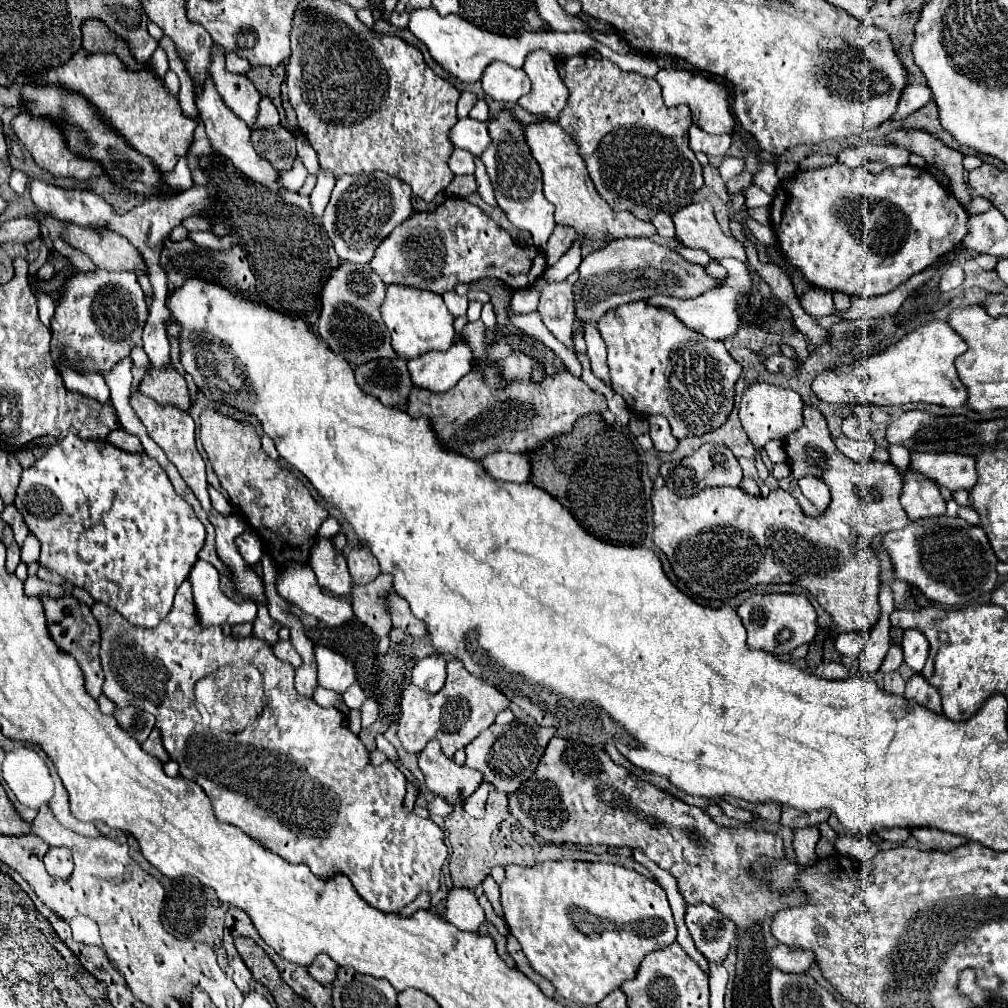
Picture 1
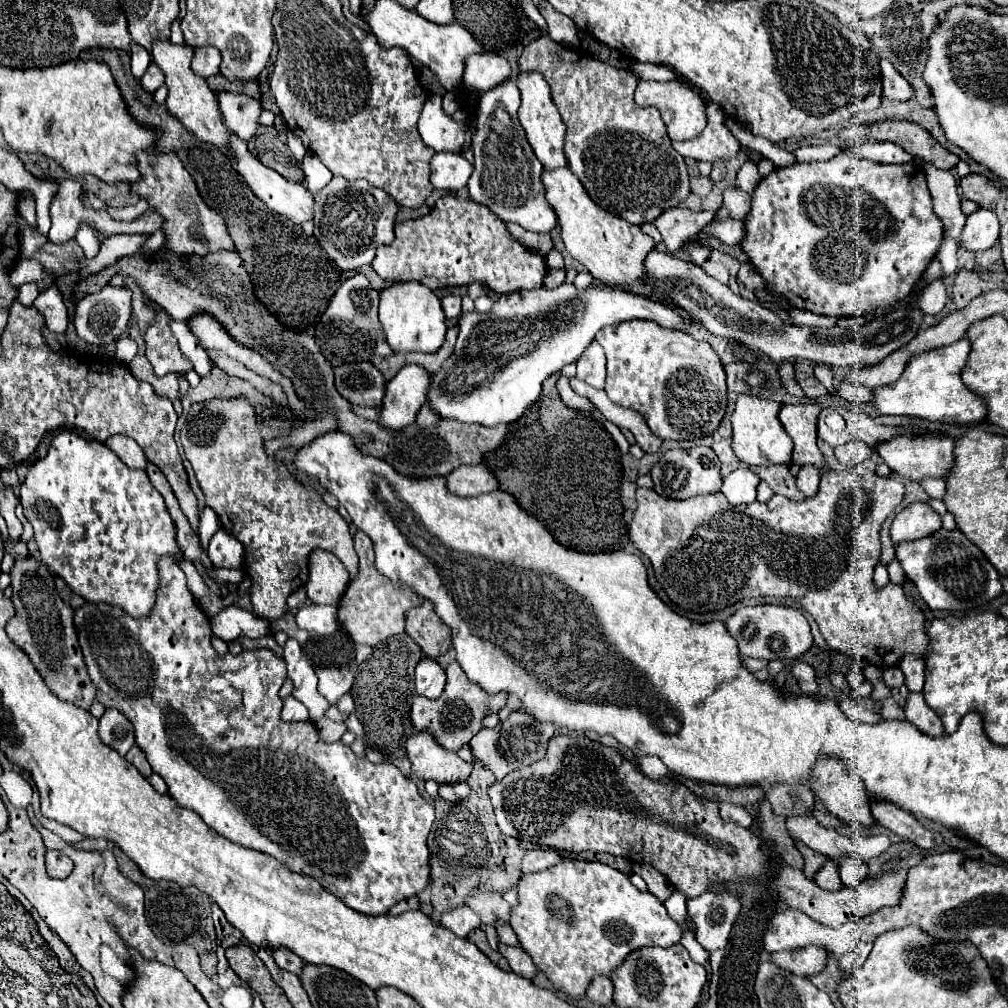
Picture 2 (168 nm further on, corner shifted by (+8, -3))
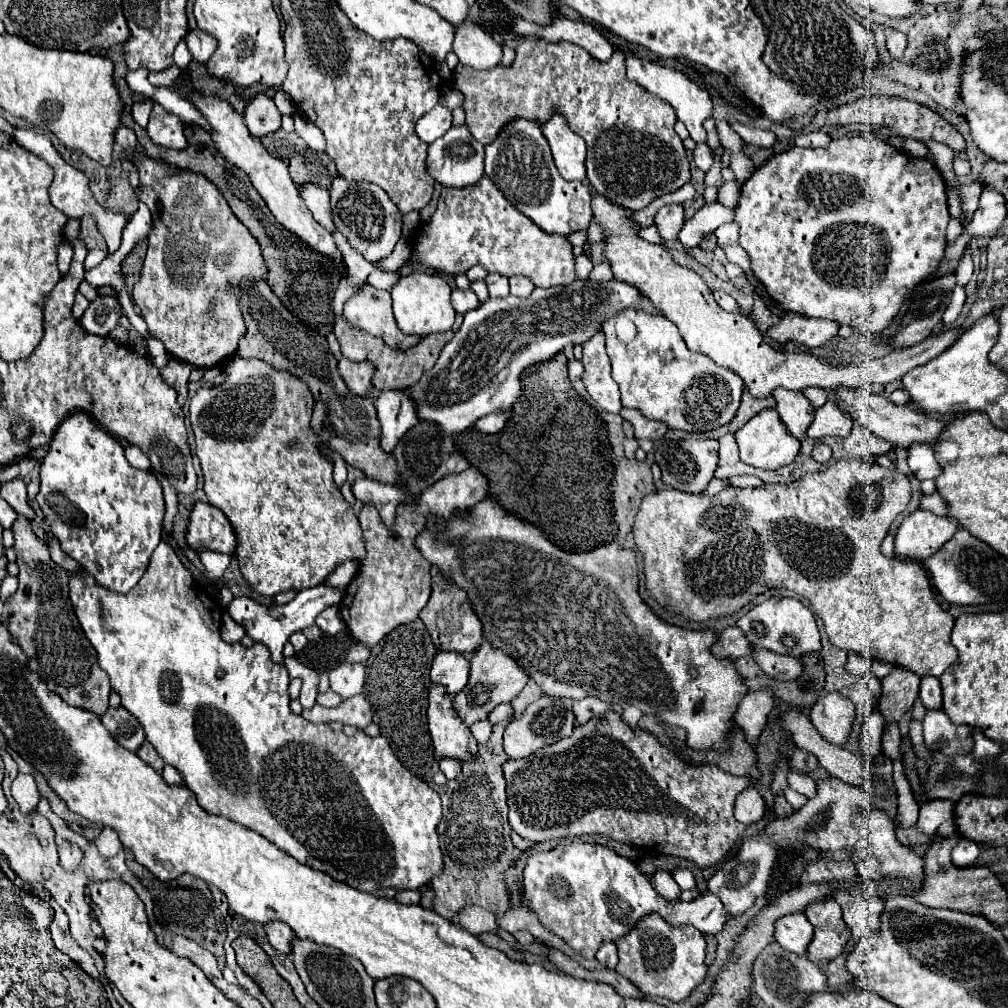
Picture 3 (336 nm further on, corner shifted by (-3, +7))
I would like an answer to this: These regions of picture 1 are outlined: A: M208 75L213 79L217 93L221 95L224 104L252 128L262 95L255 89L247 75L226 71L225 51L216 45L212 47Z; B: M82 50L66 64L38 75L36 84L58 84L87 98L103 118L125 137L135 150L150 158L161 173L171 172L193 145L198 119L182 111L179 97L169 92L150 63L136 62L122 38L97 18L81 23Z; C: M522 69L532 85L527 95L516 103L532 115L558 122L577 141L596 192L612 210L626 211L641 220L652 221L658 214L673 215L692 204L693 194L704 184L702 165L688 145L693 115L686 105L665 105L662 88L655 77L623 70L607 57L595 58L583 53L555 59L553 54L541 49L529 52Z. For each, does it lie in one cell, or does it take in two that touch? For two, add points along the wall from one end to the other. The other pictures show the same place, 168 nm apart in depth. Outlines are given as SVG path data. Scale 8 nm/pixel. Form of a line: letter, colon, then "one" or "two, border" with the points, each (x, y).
A: one
B: two, border (82, 51), (92, 53), (108, 52), (116, 55), (130, 69), (149, 68), (151, 70)
C: two, border (556, 59), (557, 72), (567, 89), (566, 103), (557, 115), (556, 120)

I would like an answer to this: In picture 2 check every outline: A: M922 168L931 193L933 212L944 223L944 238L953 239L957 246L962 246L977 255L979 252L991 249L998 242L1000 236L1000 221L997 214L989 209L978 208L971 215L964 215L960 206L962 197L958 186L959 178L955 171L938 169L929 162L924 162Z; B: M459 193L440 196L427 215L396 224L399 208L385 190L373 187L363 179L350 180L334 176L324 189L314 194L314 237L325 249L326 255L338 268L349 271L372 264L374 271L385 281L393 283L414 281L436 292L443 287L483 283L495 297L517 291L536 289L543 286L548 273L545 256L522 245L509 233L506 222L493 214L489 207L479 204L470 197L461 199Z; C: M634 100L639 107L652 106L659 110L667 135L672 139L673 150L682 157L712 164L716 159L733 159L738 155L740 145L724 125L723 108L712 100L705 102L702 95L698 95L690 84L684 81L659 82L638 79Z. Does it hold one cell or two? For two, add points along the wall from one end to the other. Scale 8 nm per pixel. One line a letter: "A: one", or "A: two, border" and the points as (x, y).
A: two, border (966, 216), (964, 226), (961, 229), (960, 245)
B: two, border (396, 224), (393, 228), (393, 239), (375, 251), (372, 263)
C: two, border (706, 102), (704, 109), (706, 125), (701, 132), (694, 138), (687, 140), (672, 140)

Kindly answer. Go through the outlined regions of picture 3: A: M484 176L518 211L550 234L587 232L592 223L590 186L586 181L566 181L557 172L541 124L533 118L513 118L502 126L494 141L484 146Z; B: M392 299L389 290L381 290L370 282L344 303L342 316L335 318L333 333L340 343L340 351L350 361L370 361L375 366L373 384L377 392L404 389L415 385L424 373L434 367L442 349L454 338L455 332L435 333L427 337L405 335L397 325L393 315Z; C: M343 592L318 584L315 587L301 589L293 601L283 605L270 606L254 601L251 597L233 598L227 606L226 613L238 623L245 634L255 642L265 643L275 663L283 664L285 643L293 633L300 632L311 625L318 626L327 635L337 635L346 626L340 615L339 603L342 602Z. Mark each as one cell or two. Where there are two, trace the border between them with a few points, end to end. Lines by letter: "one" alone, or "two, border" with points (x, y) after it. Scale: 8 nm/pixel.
A: one
B: two, border (342, 315), (352, 327), (378, 336), (391, 347), (401, 350), (416, 344), (420, 338)
C: two, border (338, 605), (329, 604), (326, 606), (315, 617), (315, 623)

